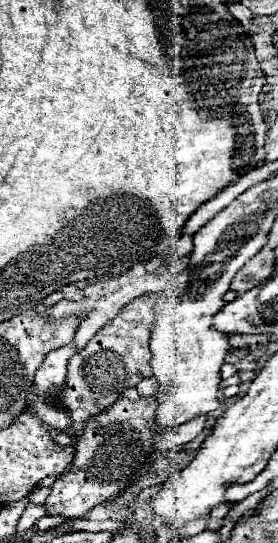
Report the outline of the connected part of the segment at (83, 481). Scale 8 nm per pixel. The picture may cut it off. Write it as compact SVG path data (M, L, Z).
M120 397L120 401L104 409L98 417L92 417L84 433L76 439L76 457L72 465L52 485L52 493L44 503L48 515L64 515L70 519L84 517L94 505L110 501L116 493L136 483L152 461L152 443L158 435L154 413L154 399L140 397L132 403Z

